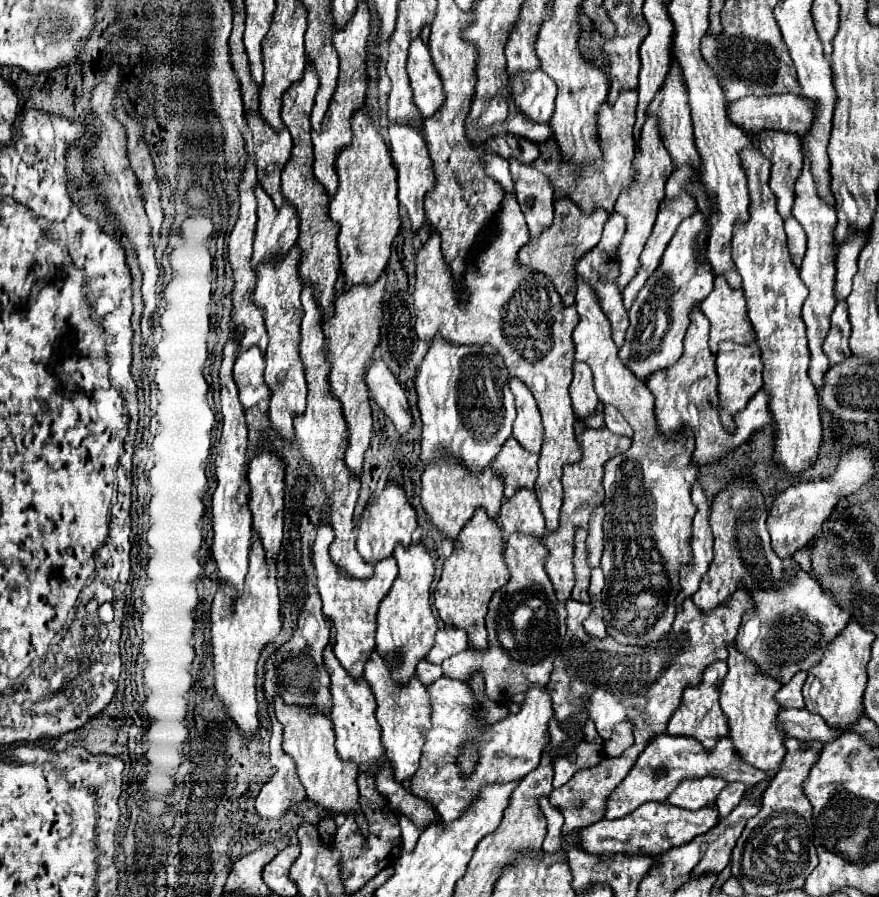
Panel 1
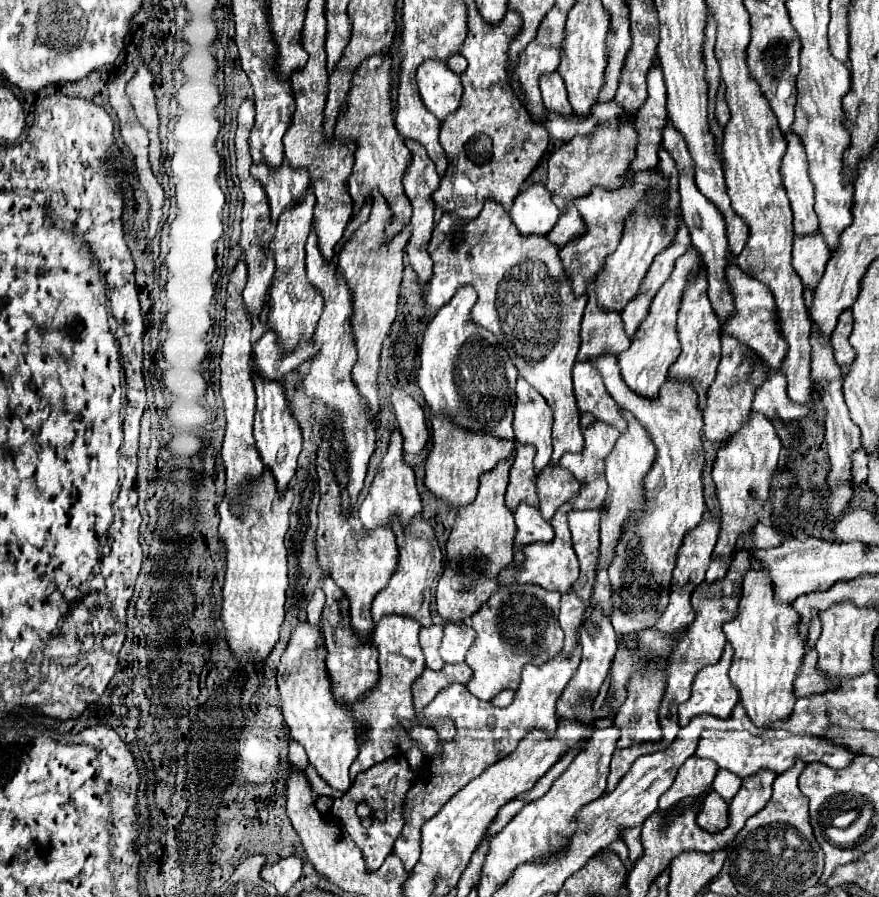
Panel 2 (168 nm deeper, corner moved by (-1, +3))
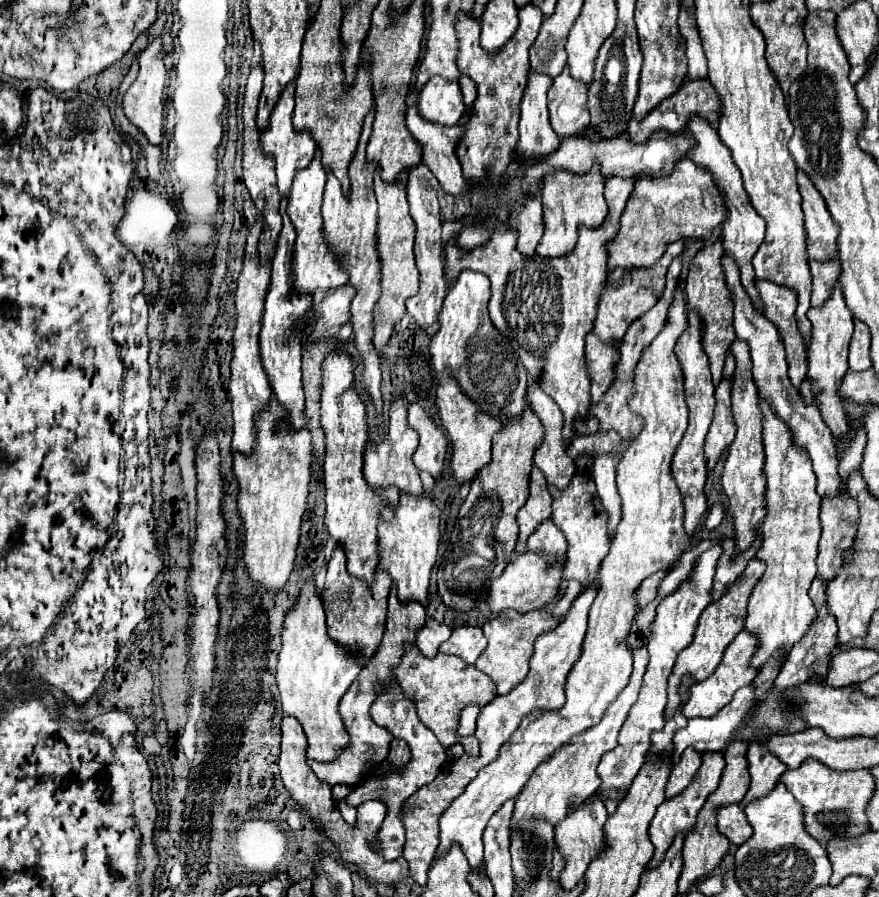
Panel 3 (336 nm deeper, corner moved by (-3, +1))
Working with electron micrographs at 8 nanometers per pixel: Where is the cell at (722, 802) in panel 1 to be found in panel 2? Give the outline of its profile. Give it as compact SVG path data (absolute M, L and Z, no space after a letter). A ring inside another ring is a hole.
M720 770L720 772L716 774L716 778L714 778L712 790L718 792L726 802L730 802L732 796L736 796L740 784L742 784L742 780L740 780L736 774L732 774L732 772L728 772L728 770Z

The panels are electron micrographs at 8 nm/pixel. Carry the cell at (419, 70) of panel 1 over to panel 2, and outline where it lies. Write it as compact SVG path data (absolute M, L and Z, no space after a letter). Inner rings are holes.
M424 62L416 72L416 82L424 106L438 120L444 120L448 112L454 112L460 106L462 82L460 76L448 70L446 64Z

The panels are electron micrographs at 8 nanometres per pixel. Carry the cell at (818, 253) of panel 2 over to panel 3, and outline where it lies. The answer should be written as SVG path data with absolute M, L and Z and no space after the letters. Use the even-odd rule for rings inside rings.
M830 258L826 262L816 262L810 260L810 274L812 274L812 294L810 294L810 304L812 306L820 306L828 294L832 284L838 280L840 270L838 270L838 260Z

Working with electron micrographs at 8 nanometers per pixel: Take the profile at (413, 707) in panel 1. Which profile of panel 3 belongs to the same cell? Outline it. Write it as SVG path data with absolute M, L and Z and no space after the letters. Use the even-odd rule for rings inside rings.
M392 588L390 598L388 598L388 618L386 618L386 630L384 630L382 644L380 644L378 652L374 654L374 658L362 668L362 674L358 674L358 678L352 682L350 690L340 700L340 716L346 724L346 730L350 732L350 746L332 764L320 764L316 760L308 760L308 766L314 770L314 774L328 786L336 786L336 784L356 786L372 772L372 766L386 760L390 742L394 740L394 736L370 718L370 706L382 692L386 692L390 688L390 682L394 678L392 670L400 662L400 658L406 650L404 646L414 644L414 638L418 636L418 626L422 626L422 622L426 622L426 610L418 602L410 602L408 606L400 604L400 600L396 598L396 590ZM378 686L382 688L382 692L378 690Z

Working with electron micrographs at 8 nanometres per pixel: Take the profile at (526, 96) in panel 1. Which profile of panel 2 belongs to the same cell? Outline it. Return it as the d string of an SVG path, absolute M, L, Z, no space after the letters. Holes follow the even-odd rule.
M558 72L542 76L540 78L540 90L542 90L542 100L544 106L556 114L562 116L572 116L574 110L568 102L568 94L566 94L566 86L564 80L558 76Z

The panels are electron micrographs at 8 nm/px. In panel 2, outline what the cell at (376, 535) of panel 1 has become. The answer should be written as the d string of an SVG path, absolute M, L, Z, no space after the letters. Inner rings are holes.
M394 428L390 434L388 452L384 454L384 458L376 470L374 482L368 490L368 496L364 498L364 502L358 510L358 516L364 524L364 528L368 528L368 530L382 526L382 524L390 524L392 518L398 518L402 524L408 524L422 510L422 500L416 490L416 476L414 476L414 470L404 462L402 442L404 442L402 432L398 428Z

